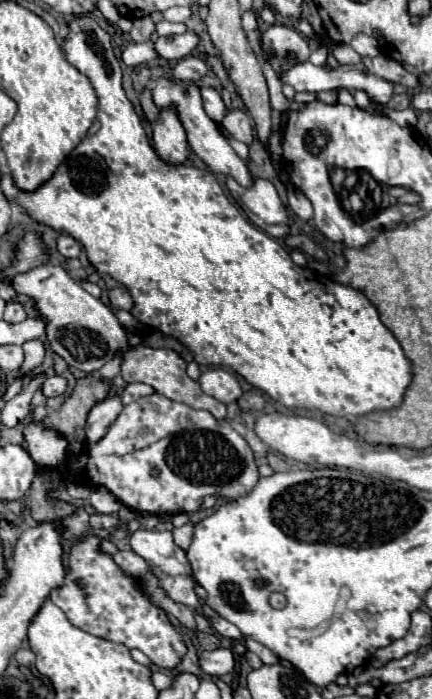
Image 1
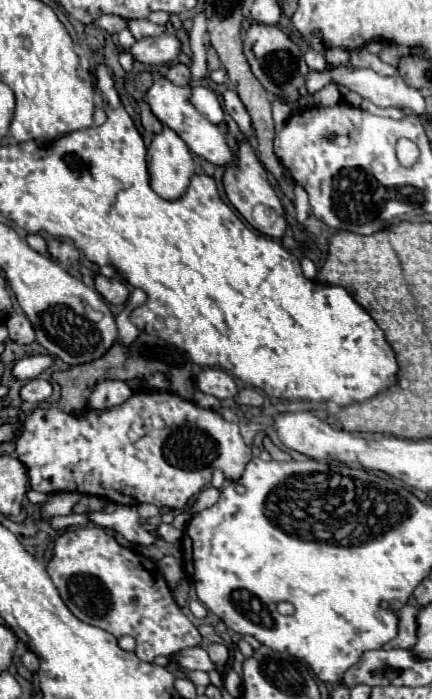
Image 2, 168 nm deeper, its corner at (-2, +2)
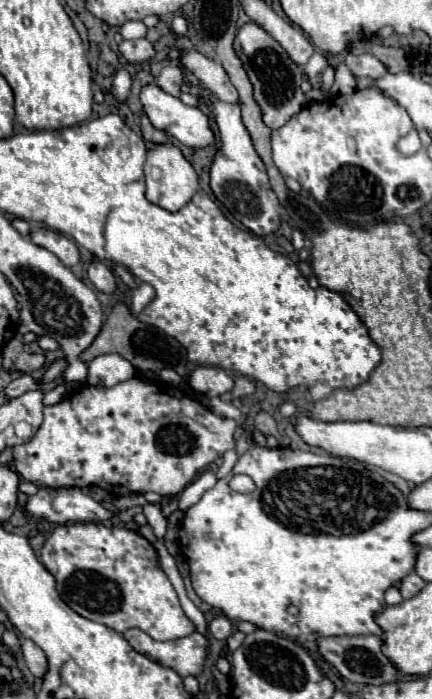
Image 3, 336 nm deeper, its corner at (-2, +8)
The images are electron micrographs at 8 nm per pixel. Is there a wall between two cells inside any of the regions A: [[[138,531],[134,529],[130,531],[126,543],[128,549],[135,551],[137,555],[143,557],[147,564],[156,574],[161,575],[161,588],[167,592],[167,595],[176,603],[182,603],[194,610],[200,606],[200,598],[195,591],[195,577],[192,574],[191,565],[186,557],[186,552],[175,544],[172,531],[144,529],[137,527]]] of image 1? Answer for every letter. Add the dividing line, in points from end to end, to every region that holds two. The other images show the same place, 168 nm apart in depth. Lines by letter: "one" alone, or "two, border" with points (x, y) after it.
A: two, border (161, 575), (180, 574), (194, 578)

